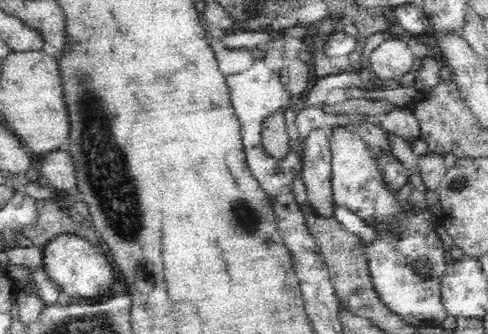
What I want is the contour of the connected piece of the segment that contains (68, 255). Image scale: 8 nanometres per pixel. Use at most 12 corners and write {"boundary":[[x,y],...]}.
{"boundary":[[59,234],[42,269],[71,297],[106,297],[111,259],[100,245]]}

